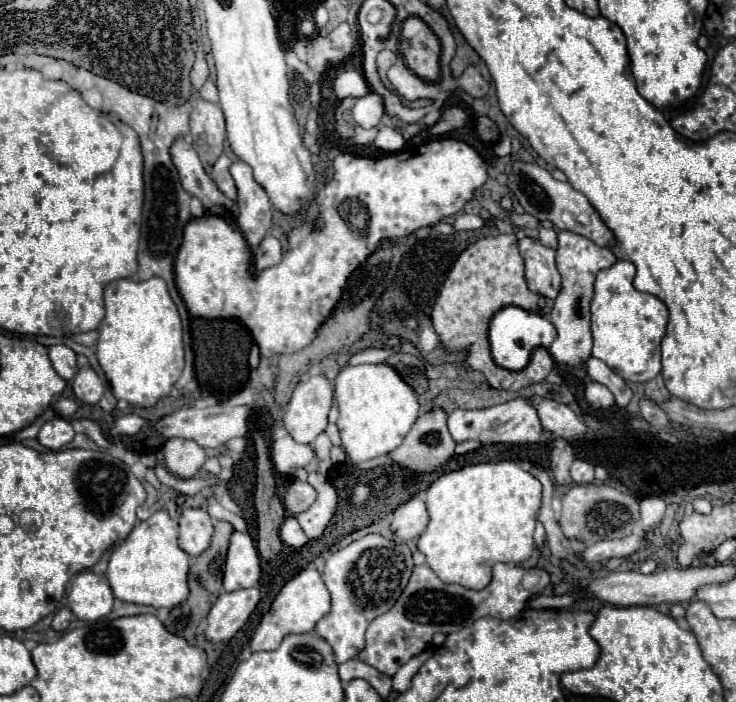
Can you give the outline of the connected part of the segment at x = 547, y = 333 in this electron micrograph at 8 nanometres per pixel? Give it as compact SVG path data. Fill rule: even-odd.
M504 307L500 309L492 321L490 321L490 345L492 345L492 357L494 361L510 371L520 371L528 365L530 353L536 347L546 347L556 339L556 329L554 325L548 321L548 317L540 315L540 313L532 313L532 311L524 311L520 307Z

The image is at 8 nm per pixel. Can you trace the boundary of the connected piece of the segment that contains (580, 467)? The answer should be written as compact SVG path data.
M576 459L572 463L570 473L572 473L572 481L576 485L586 485L586 483L594 481L594 465L586 463L586 461L580 461L580 459Z

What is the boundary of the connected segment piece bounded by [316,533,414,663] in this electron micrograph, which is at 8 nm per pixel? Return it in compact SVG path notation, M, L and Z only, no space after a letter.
M370 533L330 555L324 565L324 583L332 595L332 607L330 613L316 623L316 633L332 645L336 663L358 657L364 649L366 627L396 603L408 585L412 569L414 561L408 545L394 543L378 533Z

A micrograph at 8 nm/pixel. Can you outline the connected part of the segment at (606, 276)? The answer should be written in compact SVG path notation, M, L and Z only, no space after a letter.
M618 261L612 267L602 269L598 273L594 285L594 299L592 299L592 339L594 339L592 357L604 361L610 369L614 369L620 377L624 377L630 383L646 383L654 379L662 368L660 345L666 333L668 307L658 297L636 291L632 285L634 273L636 267L630 261Z

